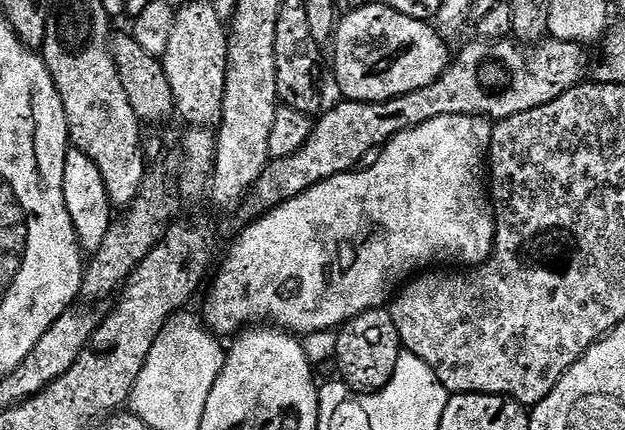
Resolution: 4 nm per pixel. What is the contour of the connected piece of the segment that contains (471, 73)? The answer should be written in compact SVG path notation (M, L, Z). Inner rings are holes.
M549 36L529 49L516 40L472 41L458 54L456 51L445 73L439 76L437 82L427 84L427 88L419 88L386 102L341 100L338 106L330 110L328 107L316 119L307 144L303 144L295 156L272 159L259 176L247 195L247 207L253 216L282 206L287 200L307 192L323 180L350 173L366 161L364 158L369 153L372 155L380 151L397 134L407 132L419 124L427 124L427 120L460 114L472 118L504 120L563 96L586 77L585 65L589 58L585 55L586 47L580 42L564 42Z

